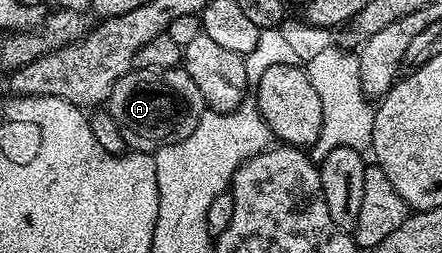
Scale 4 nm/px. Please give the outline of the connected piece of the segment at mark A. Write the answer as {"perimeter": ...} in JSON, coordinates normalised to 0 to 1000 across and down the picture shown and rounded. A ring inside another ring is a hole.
{"perimeter":[[[412,265],[396,273],[292,273],[285,296],[258,328],[240,403],[240,439],[267,486],[267,518],[276,518],[276,549],[292,593],[310,605],[351,609],[369,573],[391,573],[430,534],[448,502],[455,455],[466,439],[457,360],[448,360],[439,312]]]}

